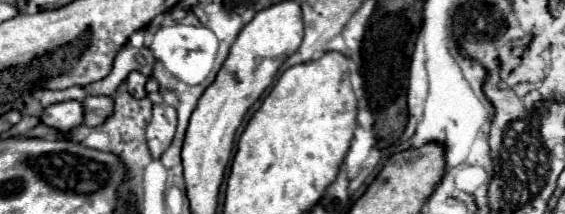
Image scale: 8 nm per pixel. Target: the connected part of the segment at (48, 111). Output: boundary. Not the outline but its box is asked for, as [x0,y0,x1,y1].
[40,101,82,131]

